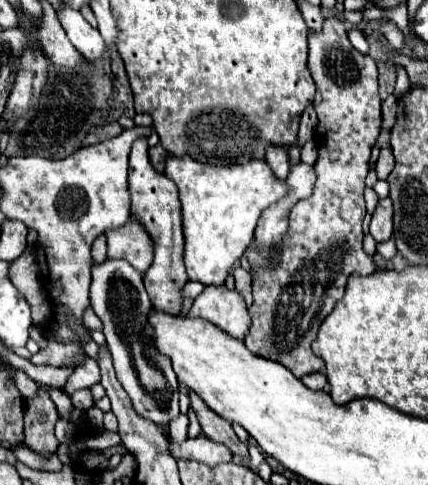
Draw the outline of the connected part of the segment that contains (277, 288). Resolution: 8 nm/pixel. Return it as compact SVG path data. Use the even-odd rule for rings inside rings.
M331 17L325 19L321 33L309 31L309 71L323 95L323 101L315 105L319 117L315 131L319 157L313 165L317 181L311 197L299 201L289 213L289 237L281 265L273 273L253 269L251 329L243 339L251 353L285 365L295 377L323 369L321 357L311 351L311 341L317 337L323 319L343 297L349 275L377 271L373 257L363 251L361 229L369 155L381 129L375 61L355 51L347 39L345 25ZM341 201L347 201L345 209ZM329 247L337 247L337 251L327 251Z

